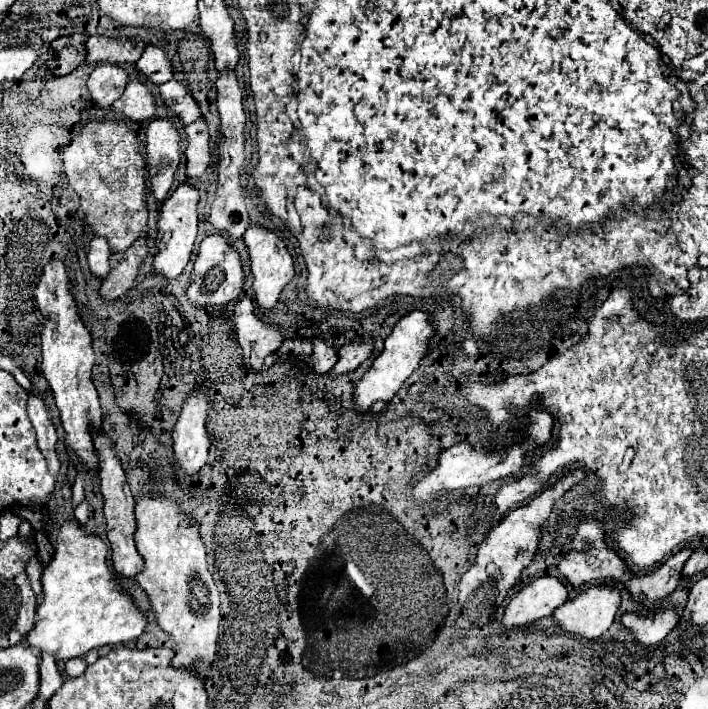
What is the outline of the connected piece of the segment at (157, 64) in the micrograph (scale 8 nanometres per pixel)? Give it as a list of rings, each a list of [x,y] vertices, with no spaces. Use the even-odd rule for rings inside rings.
[[[147,46],[143,56],[135,62],[135,66],[153,84],[165,84],[173,78],[173,62],[157,46]]]

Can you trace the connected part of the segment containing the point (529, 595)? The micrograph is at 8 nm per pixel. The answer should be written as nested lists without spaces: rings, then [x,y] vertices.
[[[541,576],[519,590],[505,608],[503,626],[527,626],[533,620],[551,616],[567,600],[567,588],[555,576]]]

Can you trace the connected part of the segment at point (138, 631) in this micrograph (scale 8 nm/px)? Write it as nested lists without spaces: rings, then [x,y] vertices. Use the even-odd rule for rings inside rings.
[[[77,520],[61,524],[53,560],[41,582],[45,600],[37,608],[35,628],[27,634],[27,644],[35,652],[51,652],[55,658],[69,660],[99,646],[139,638],[147,626],[147,616],[107,566],[107,544],[99,536],[87,534]]]

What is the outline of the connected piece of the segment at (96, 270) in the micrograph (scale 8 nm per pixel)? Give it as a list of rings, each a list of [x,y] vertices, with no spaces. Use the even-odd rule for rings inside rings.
[[[93,238],[91,240],[91,250],[89,250],[89,268],[93,274],[105,278],[111,272],[111,258],[113,250],[105,238]]]

